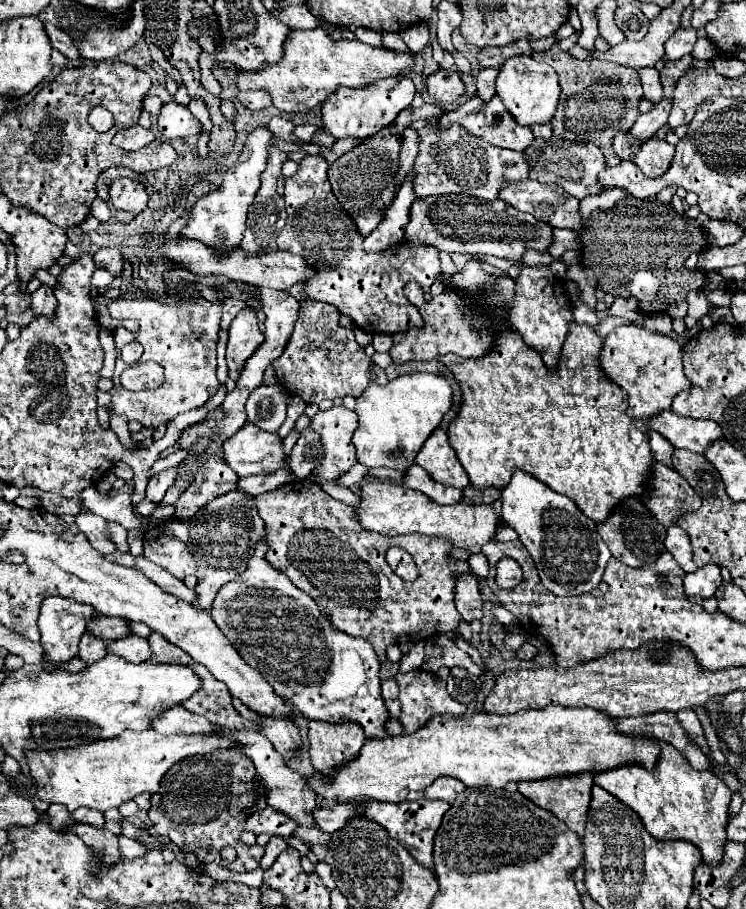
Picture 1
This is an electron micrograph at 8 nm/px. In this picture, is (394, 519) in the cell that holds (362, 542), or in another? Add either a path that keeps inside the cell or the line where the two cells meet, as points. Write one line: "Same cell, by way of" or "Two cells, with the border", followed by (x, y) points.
Two cells, with the border (354, 507), (356, 519), (369, 533), (380, 533), (380, 535), (391, 538), (408, 533), (446, 538)

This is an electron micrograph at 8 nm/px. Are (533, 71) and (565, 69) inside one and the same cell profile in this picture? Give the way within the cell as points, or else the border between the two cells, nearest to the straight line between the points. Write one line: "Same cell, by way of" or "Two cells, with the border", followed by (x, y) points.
Two cells, with the border (532, 56), (532, 59), (550, 65), (559, 79), (561, 87), (559, 103), (550, 124)

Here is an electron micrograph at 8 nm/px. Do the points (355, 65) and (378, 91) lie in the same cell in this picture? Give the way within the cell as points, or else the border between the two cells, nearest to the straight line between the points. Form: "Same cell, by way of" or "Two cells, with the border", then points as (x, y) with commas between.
Two cells, with the border (330, 97), (339, 86), (360, 88), (386, 77), (401, 76), (403, 72), (408, 73)

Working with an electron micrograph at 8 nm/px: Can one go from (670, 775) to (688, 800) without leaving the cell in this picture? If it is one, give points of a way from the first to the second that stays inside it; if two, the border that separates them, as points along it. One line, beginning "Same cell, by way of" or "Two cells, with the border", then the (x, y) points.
Same cell, by way of (680, 778), (685, 798)

